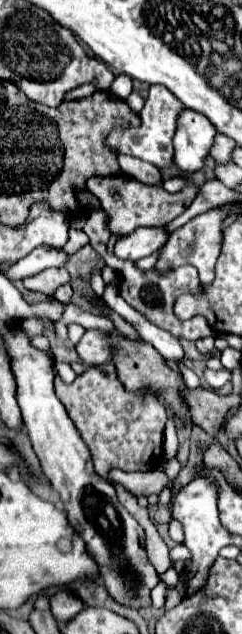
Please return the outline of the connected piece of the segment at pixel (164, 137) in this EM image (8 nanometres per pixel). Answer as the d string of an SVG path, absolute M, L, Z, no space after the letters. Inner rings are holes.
M151 85L145 107L139 113L141 127L139 129L117 129L117 131L113 131L107 137L107 145L111 149L115 149L117 153L127 153L127 155L139 157L147 163L157 165L159 169L169 167L171 159L173 159L171 137L175 133L175 121L177 121L177 115L181 109L183 109L183 103L179 103L179 99L175 95L171 95L171 91L167 91L167 87Z

